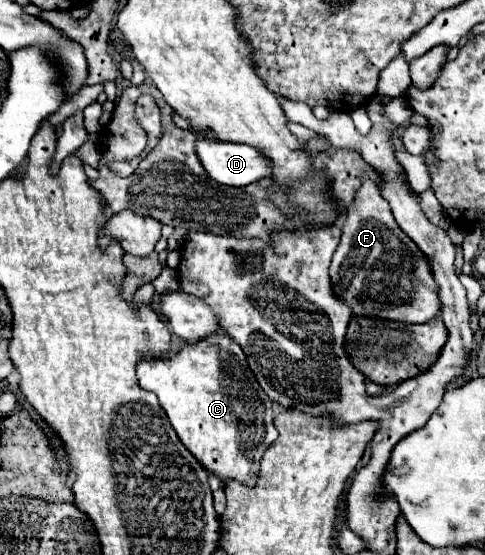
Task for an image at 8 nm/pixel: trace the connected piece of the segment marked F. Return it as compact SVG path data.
M370 178L362 182L342 232L340 246L332 256L330 278L334 292L346 298L354 316L422 324L440 312L438 284L430 272L430 260L426 260L414 240L398 228L388 202Z

